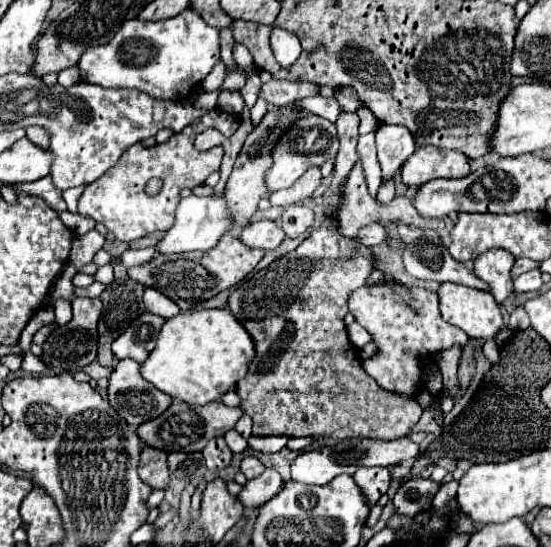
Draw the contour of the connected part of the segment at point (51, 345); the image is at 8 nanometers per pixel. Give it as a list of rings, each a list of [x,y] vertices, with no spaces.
[[[75,297],[73,299],[73,319],[57,327],[49,339],[43,343],[43,353],[41,361],[51,369],[51,371],[79,371],[97,357],[97,321],[103,305],[99,299],[87,299],[87,297]]]

